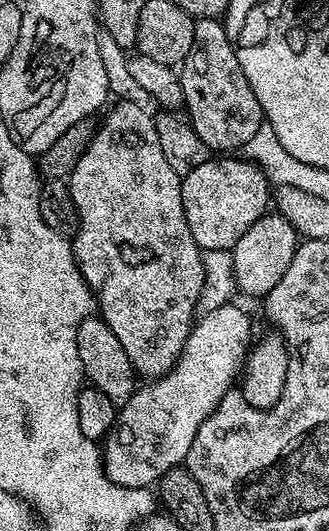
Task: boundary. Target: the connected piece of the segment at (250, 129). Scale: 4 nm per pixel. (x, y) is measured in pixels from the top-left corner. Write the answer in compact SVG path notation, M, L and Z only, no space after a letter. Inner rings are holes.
M203 18L194 19L193 25L193 49L179 68L185 95L183 108L189 111L187 119L206 148L217 154L229 154L232 148L241 150L259 130L263 121L259 98L255 98L247 74L243 74L243 66L239 66L224 23L220 19Z

